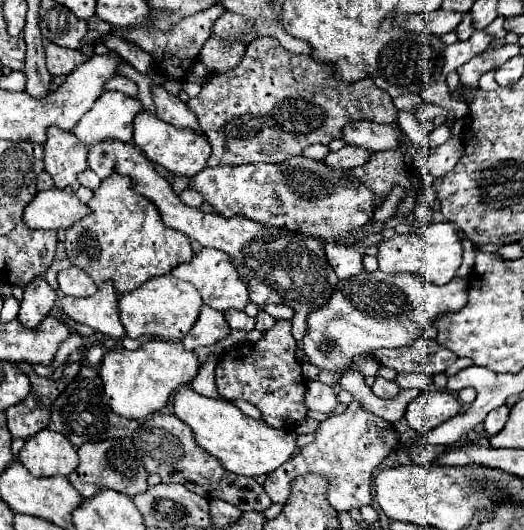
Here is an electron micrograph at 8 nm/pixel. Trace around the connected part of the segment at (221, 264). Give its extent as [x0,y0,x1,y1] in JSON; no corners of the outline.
[171,249,249,313]

